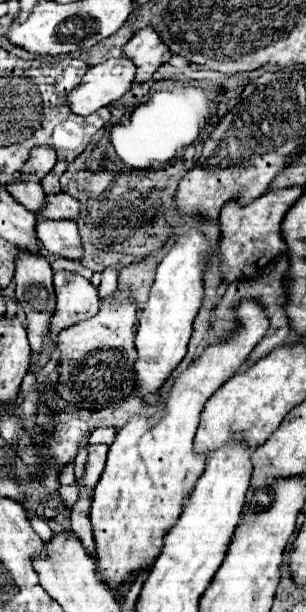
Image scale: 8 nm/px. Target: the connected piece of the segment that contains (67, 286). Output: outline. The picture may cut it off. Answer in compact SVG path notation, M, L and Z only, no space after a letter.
M59 271L53 277L57 307L49 321L49 337L55 343L59 331L97 315L99 311L99 295L97 289L81 275Z

